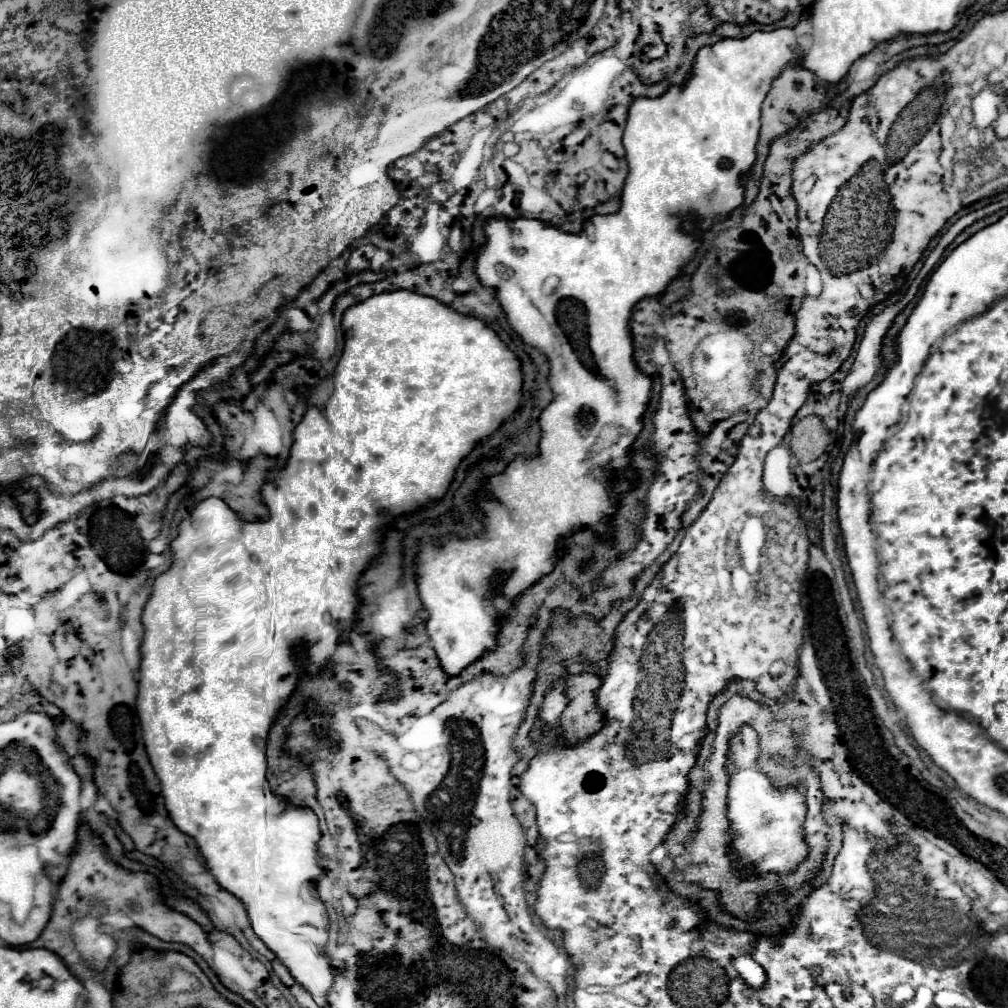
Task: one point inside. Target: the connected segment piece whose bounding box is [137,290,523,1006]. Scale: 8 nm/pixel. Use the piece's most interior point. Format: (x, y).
(417, 385)

